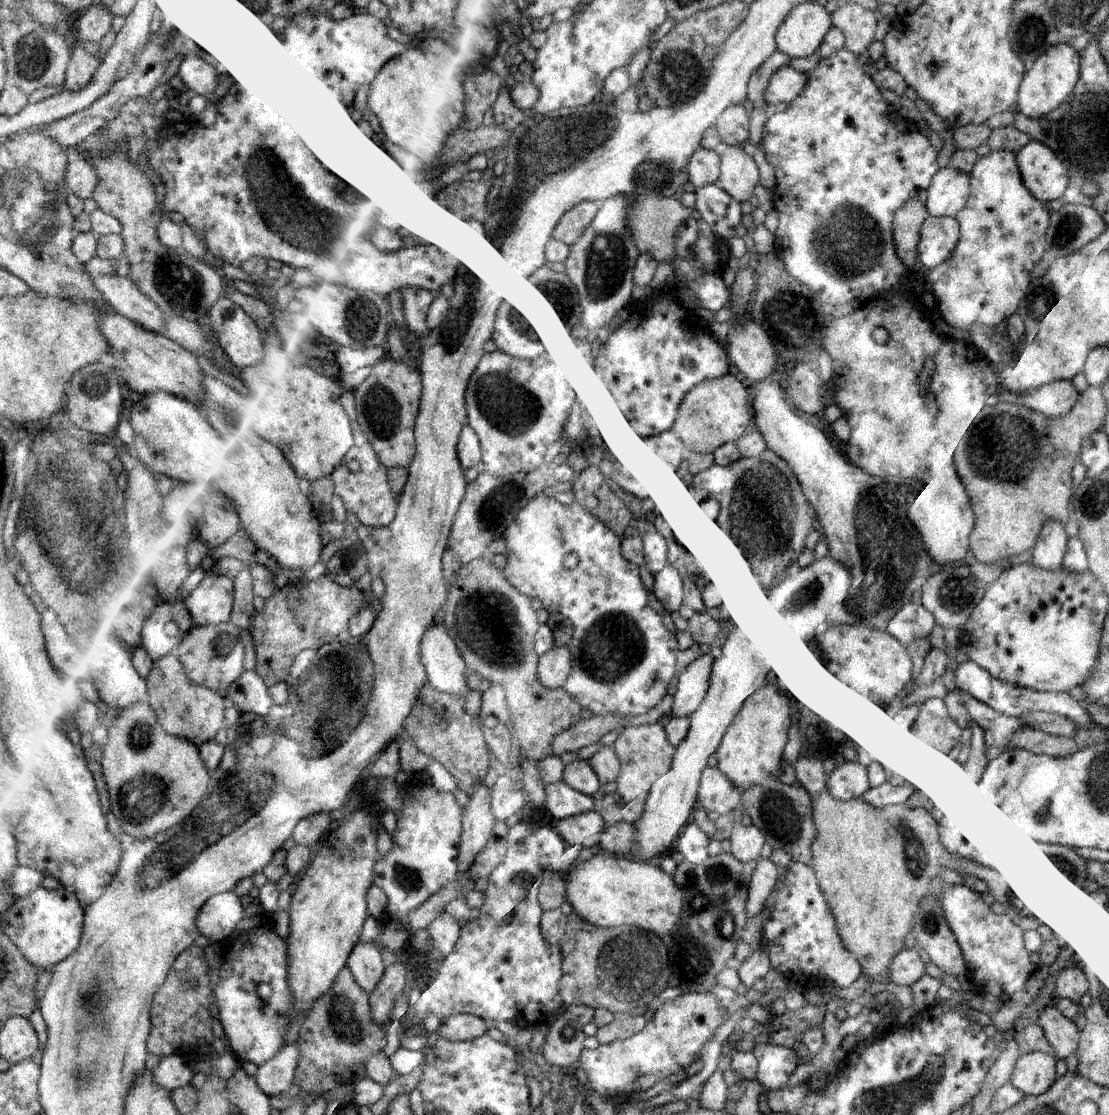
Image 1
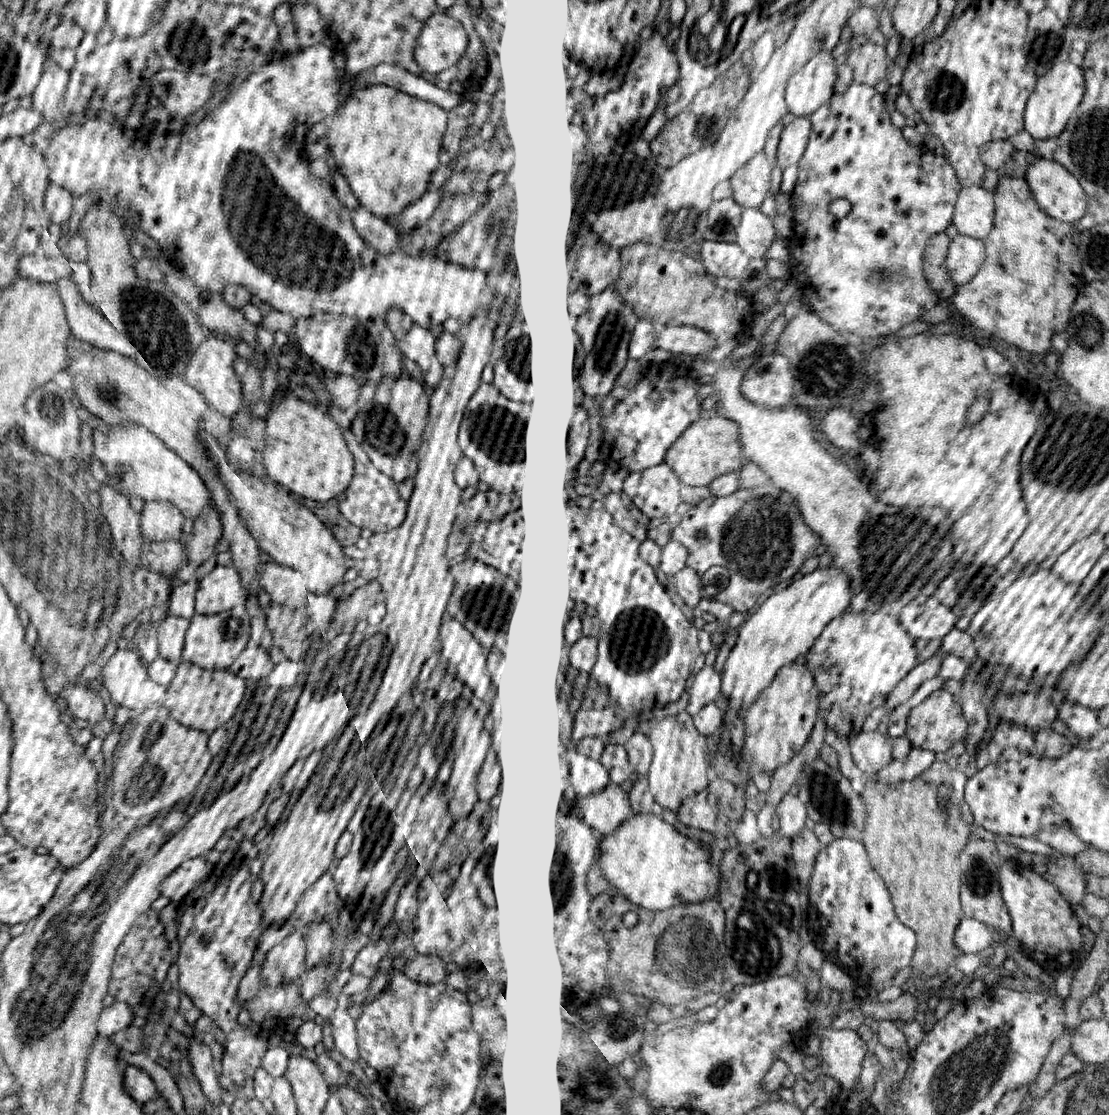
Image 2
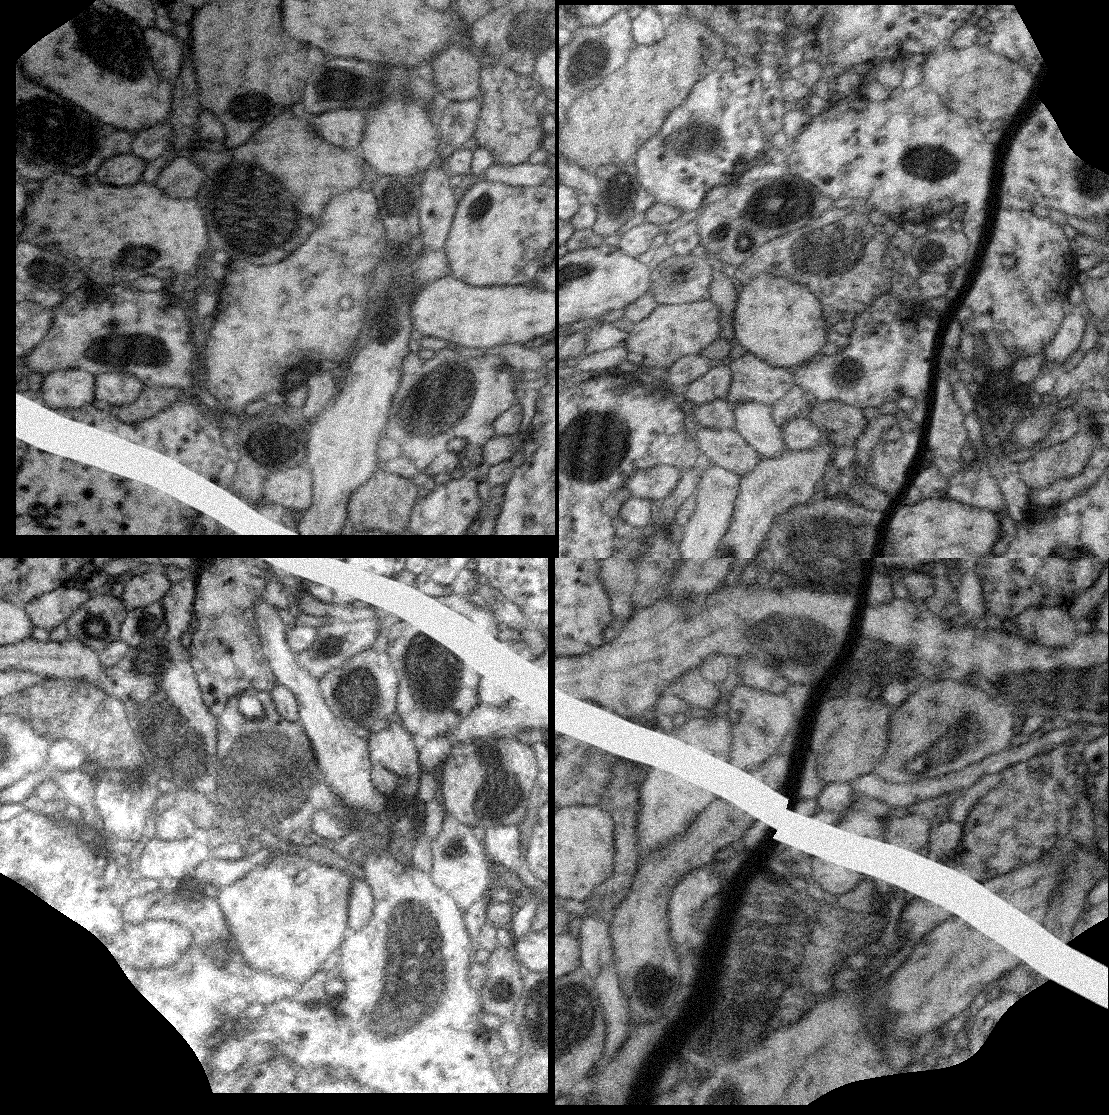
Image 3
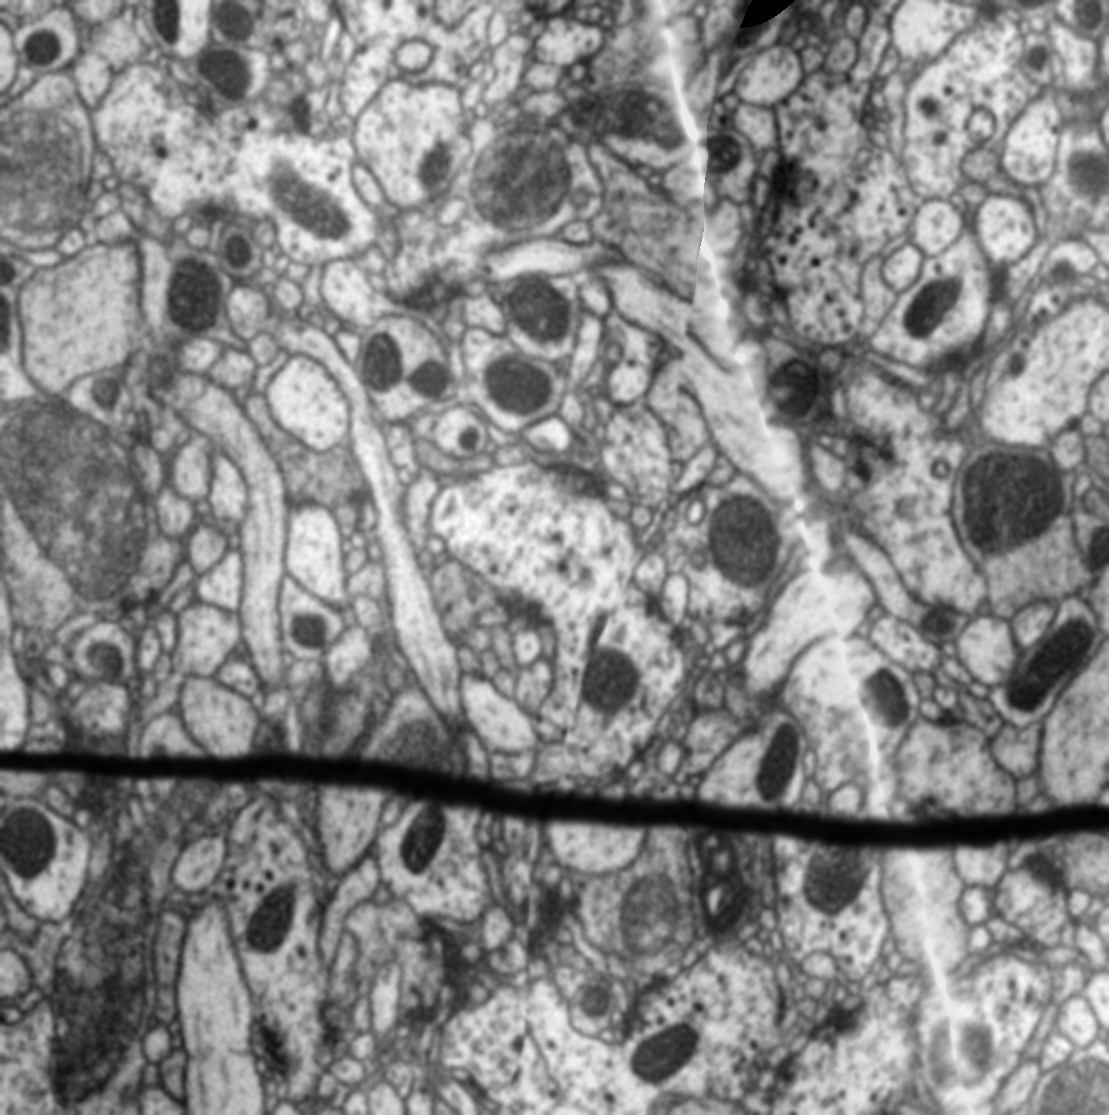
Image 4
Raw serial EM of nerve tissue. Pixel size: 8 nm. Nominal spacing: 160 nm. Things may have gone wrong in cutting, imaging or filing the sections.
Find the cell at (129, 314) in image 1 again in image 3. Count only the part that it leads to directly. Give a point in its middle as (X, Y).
(615, 1002)

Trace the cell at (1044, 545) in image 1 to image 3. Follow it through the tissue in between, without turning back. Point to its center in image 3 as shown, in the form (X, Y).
(344, 129)

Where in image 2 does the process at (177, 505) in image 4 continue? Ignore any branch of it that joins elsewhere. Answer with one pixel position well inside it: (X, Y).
(165, 558)

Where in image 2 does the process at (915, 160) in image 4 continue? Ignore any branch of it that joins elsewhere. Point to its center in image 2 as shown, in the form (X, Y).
(970, 80)

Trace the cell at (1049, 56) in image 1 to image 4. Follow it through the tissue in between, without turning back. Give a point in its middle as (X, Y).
(1026, 157)

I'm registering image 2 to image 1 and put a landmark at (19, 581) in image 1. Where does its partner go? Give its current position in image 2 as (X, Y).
(20, 615)

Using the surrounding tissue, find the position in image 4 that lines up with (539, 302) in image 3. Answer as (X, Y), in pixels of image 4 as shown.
(761, 694)

